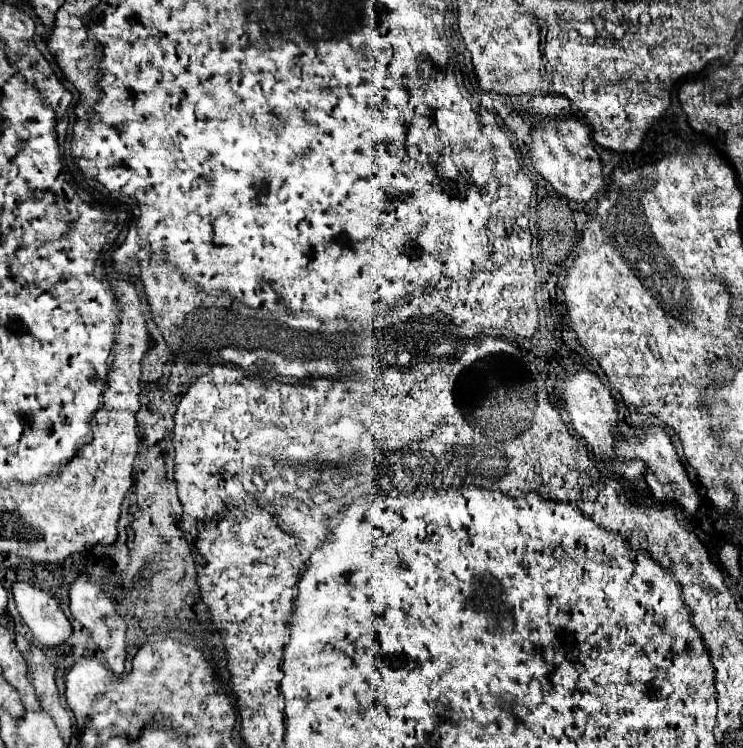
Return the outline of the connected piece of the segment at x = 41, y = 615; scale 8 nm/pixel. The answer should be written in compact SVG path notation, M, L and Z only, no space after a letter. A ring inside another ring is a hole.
M15 581L11 585L17 611L31 629L35 641L43 647L57 647L71 635L71 623L59 609L59 603L47 591Z

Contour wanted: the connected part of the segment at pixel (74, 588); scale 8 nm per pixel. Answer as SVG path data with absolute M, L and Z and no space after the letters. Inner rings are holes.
M79 575L71 585L69 585L69 609L75 621L79 621L83 627L91 631L91 637L95 645L105 653L107 665L115 673L123 673L123 663L125 663L125 621L123 617L115 611L111 599L89 579L89 575Z

